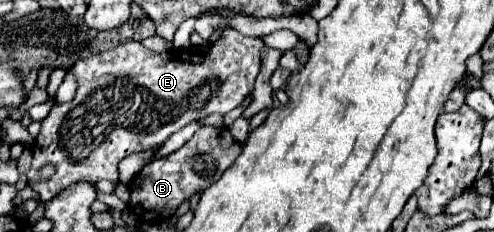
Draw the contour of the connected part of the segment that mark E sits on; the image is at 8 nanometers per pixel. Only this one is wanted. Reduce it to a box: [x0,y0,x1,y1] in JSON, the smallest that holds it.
[28,27,266,203]

